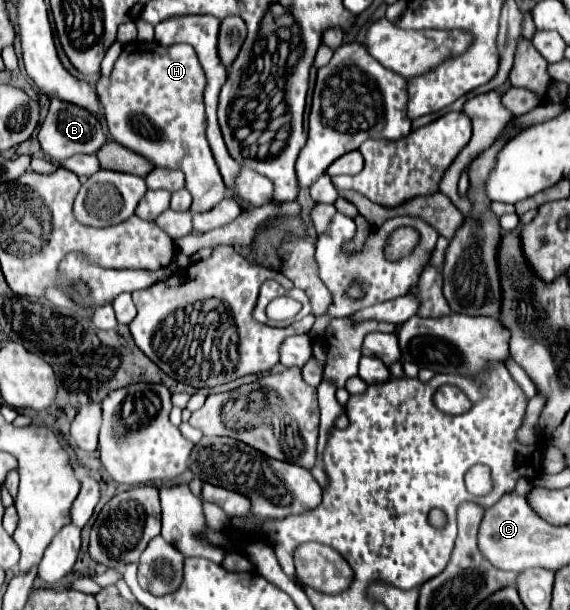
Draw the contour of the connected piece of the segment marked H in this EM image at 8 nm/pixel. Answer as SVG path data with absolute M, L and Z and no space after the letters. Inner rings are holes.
M155 41L127 43L111 77L101 77L97 83L111 137L123 147L149 157L155 167L181 169L185 173L185 187L193 195L193 213L211 211L225 199L225 185L205 139L203 87L205 73L193 47L157 47Z

